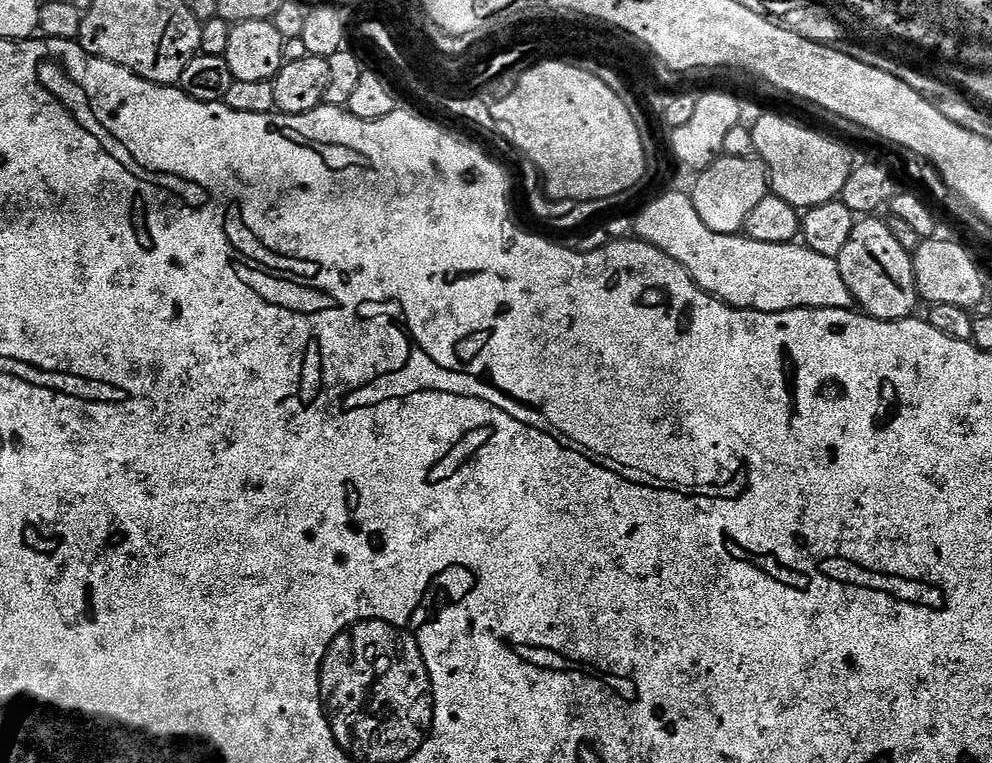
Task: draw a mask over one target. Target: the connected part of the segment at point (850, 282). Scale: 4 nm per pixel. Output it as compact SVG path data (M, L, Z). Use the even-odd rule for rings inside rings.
M860 218L853 223L850 238L846 246L842 246L838 257L842 282L846 282L853 301L875 320L906 320L915 313L912 311L915 310L916 304L918 305L912 258L902 246L902 242L898 242L894 234L890 234L887 223L883 219L876 219L880 218Z

